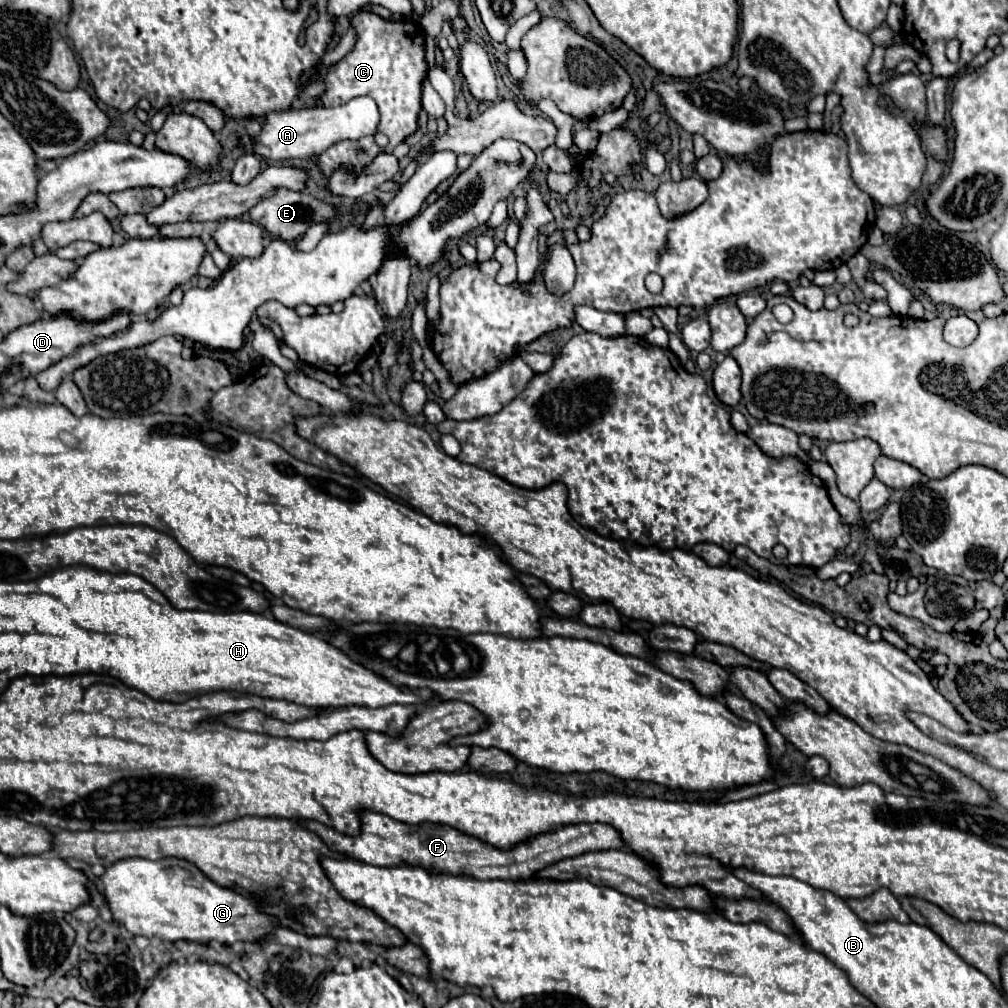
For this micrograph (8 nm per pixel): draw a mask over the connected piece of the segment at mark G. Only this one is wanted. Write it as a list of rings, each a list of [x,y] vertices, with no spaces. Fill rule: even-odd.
[[[123,858],[105,868],[101,882],[103,882],[103,896],[113,914],[113,920],[117,924],[123,924],[133,936],[147,936],[147,938],[157,936],[163,942],[189,940],[189,942],[199,942],[199,944],[217,940],[217,942],[229,946],[237,940],[257,942],[277,926],[277,920],[261,914],[255,908],[253,900],[249,900],[229,888],[217,886],[207,876],[203,876],[197,866],[193,866],[187,860],[163,858],[163,860],[153,862],[153,860],[145,860],[145,858]]]

